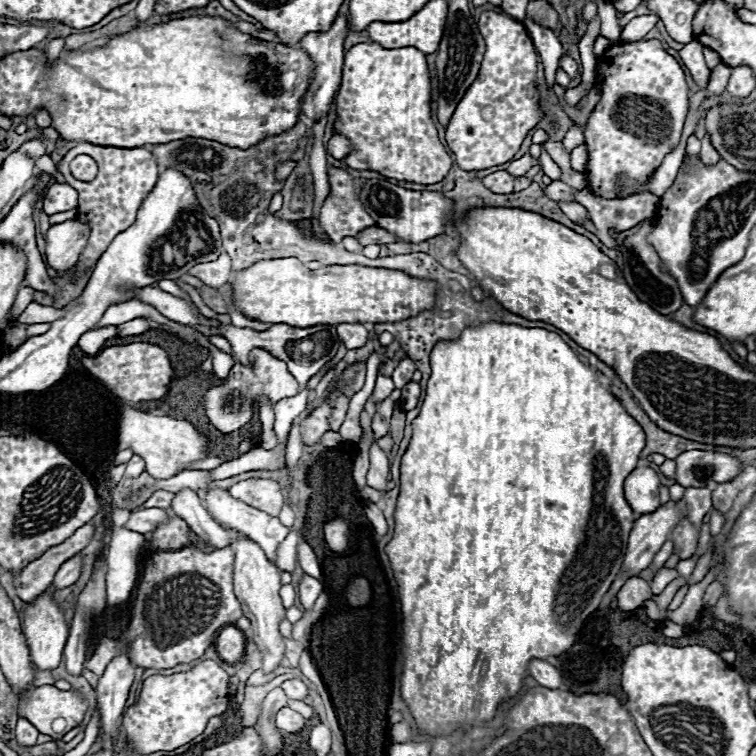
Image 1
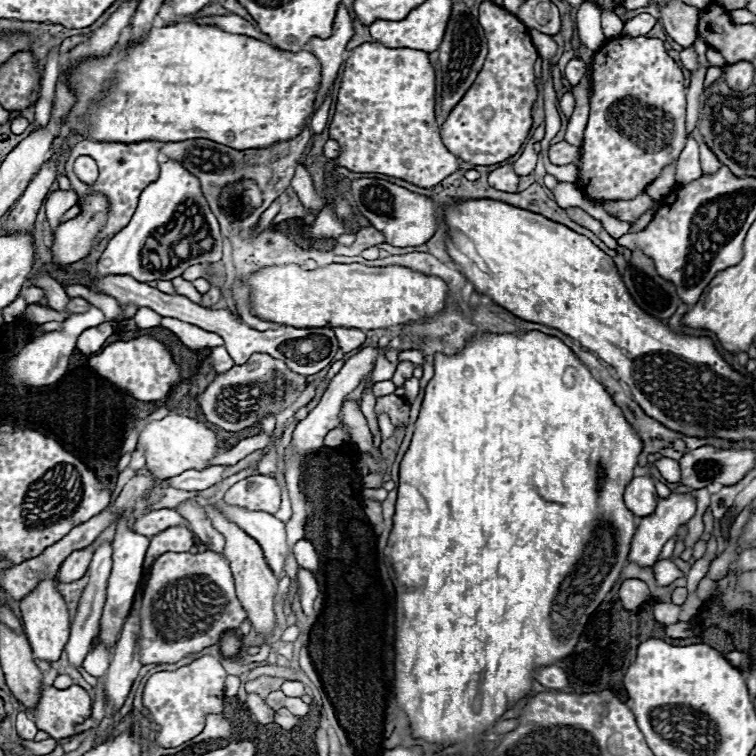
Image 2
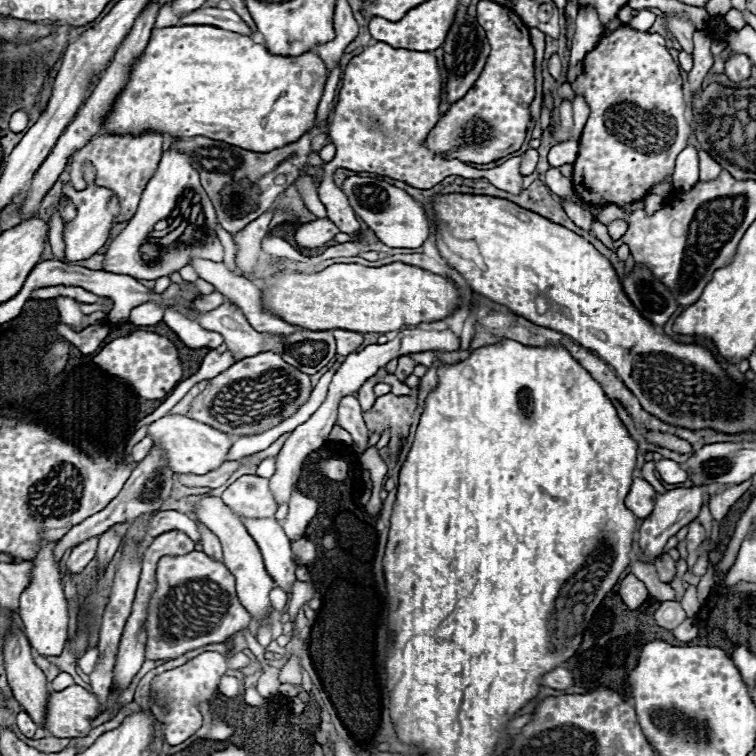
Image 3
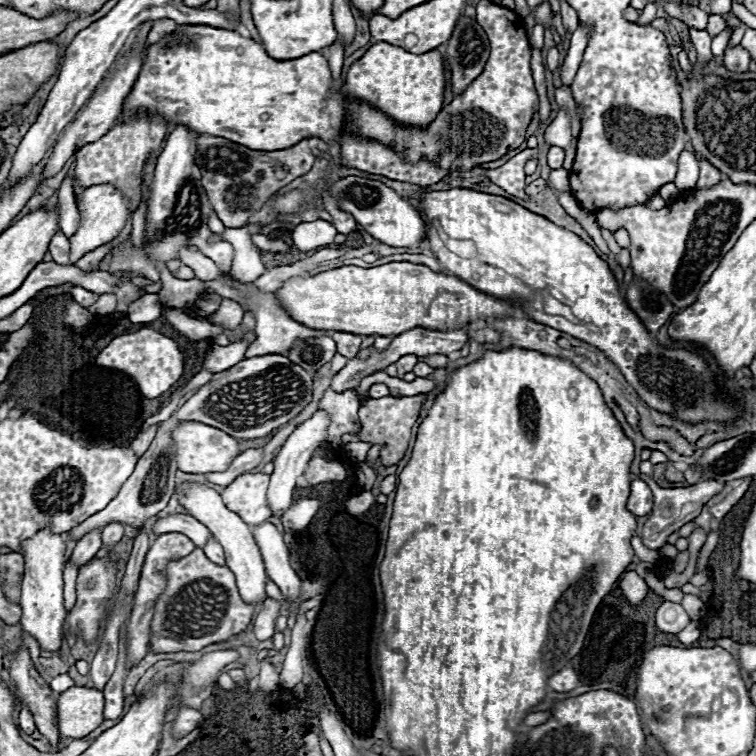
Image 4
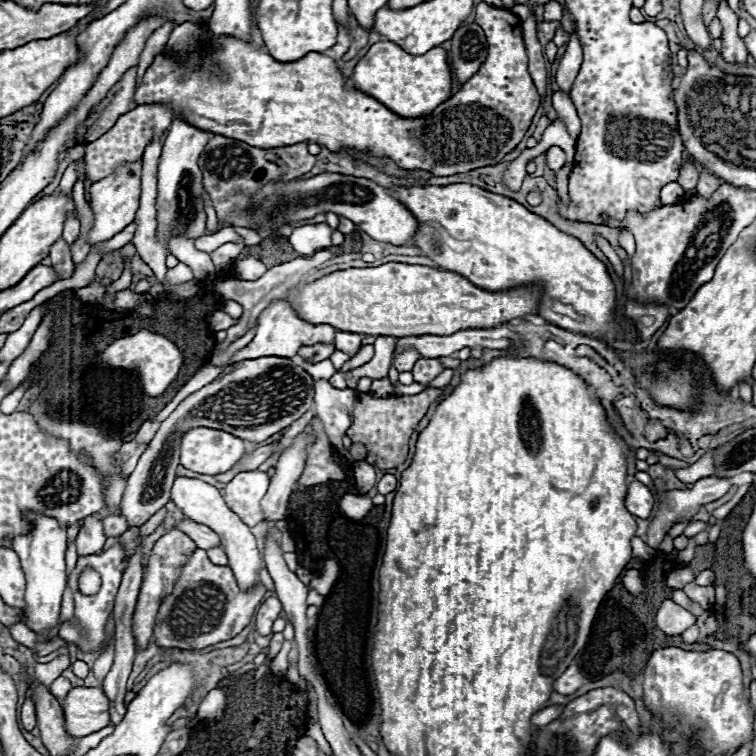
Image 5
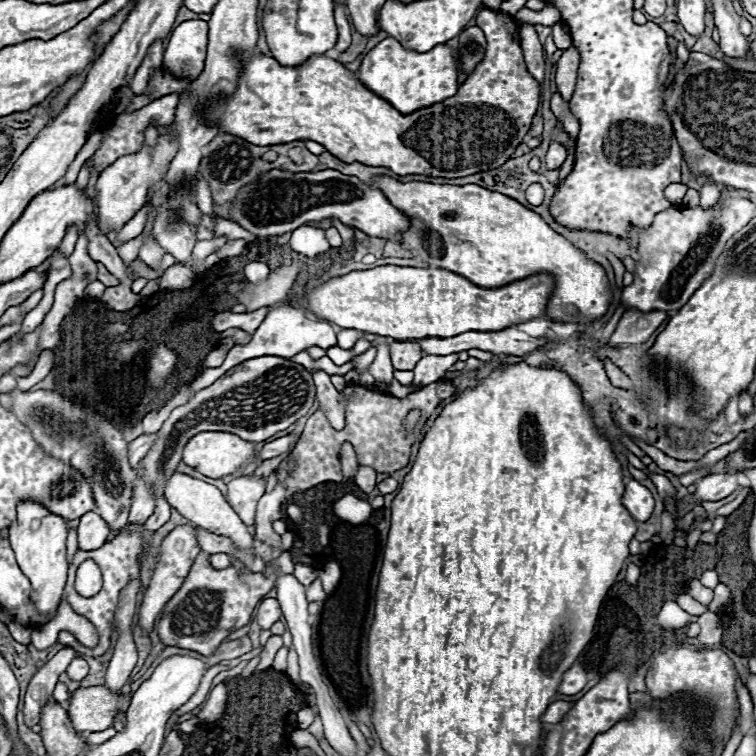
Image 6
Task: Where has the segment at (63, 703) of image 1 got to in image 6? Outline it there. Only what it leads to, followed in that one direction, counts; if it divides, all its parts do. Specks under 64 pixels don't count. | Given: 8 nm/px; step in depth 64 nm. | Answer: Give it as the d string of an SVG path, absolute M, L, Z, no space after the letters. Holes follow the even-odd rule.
M106 686L78 688L70 694L68 716L76 732L100 732L112 726L116 710L128 708L128 700L124 694L114 694Z

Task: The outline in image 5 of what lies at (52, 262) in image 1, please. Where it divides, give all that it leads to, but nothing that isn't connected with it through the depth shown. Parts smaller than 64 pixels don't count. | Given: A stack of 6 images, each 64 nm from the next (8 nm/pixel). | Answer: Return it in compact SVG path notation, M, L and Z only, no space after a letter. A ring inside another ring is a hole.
M142 162L126 164L126 166L118 168L112 176L90 184L88 204L94 214L94 222L88 232L90 246L114 238L118 232L122 232L134 220L134 214L138 210L138 198L140 198L140 170L142 170Z

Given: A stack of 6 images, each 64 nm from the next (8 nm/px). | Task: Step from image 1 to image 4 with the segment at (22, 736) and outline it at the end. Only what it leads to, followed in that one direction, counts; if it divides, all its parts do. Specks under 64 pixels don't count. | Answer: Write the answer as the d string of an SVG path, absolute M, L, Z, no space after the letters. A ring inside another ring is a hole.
M22 708L22 710L20 710L20 716L18 716L18 726L20 726L20 730L22 730L22 732L26 732L26 734L32 734L32 732L36 730L34 720L32 720L32 714L28 712L28 708Z

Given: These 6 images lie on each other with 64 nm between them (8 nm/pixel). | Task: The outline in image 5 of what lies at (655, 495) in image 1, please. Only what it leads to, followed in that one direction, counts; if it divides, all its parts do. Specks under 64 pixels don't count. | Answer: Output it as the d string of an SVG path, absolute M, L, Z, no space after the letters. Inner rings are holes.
M634 480L628 486L628 496L626 496L626 508L638 516L638 518L648 518L654 506L654 496L652 492L638 480Z

